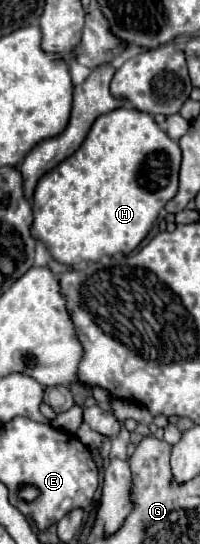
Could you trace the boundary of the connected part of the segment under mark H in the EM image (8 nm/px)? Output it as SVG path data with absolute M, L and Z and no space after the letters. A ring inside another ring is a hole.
M121 107L107 115L101 115L93 123L79 151L39 179L33 197L31 235L47 247L49 255L57 263L69 267L81 261L99 261L107 255L131 253L147 237L165 203L175 197L179 183L179 165L179 143L169 139L149 113Z

